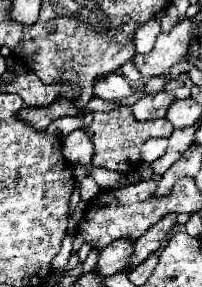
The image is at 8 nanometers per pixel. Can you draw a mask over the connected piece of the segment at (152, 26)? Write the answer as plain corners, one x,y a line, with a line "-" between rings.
153,17
145,25
141,25
135,31
135,47
137,47
137,53
147,53
153,47
153,43
155,43
155,39
157,39
159,33
161,33
161,21
159,21
159,17

